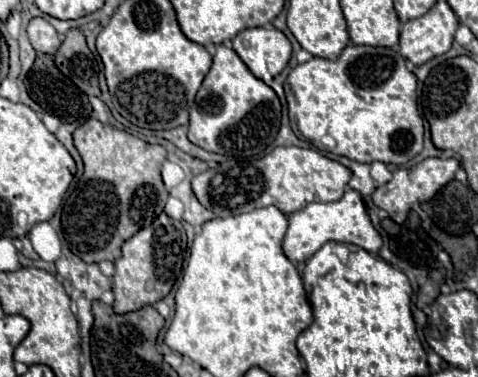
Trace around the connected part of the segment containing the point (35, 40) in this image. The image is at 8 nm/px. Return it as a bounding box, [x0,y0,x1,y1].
[27,17,61,53]

